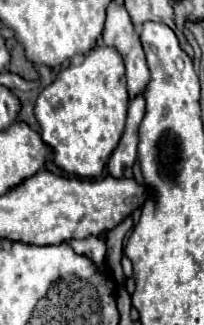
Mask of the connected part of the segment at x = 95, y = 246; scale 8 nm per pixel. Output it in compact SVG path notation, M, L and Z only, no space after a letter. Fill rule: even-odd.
M88 237L88 239L82 239L82 241L68 241L68 245L76 251L76 253L82 253L82 255L88 255L100 269L106 269L104 267L104 255L106 255L106 247L104 247L104 241L100 237Z

